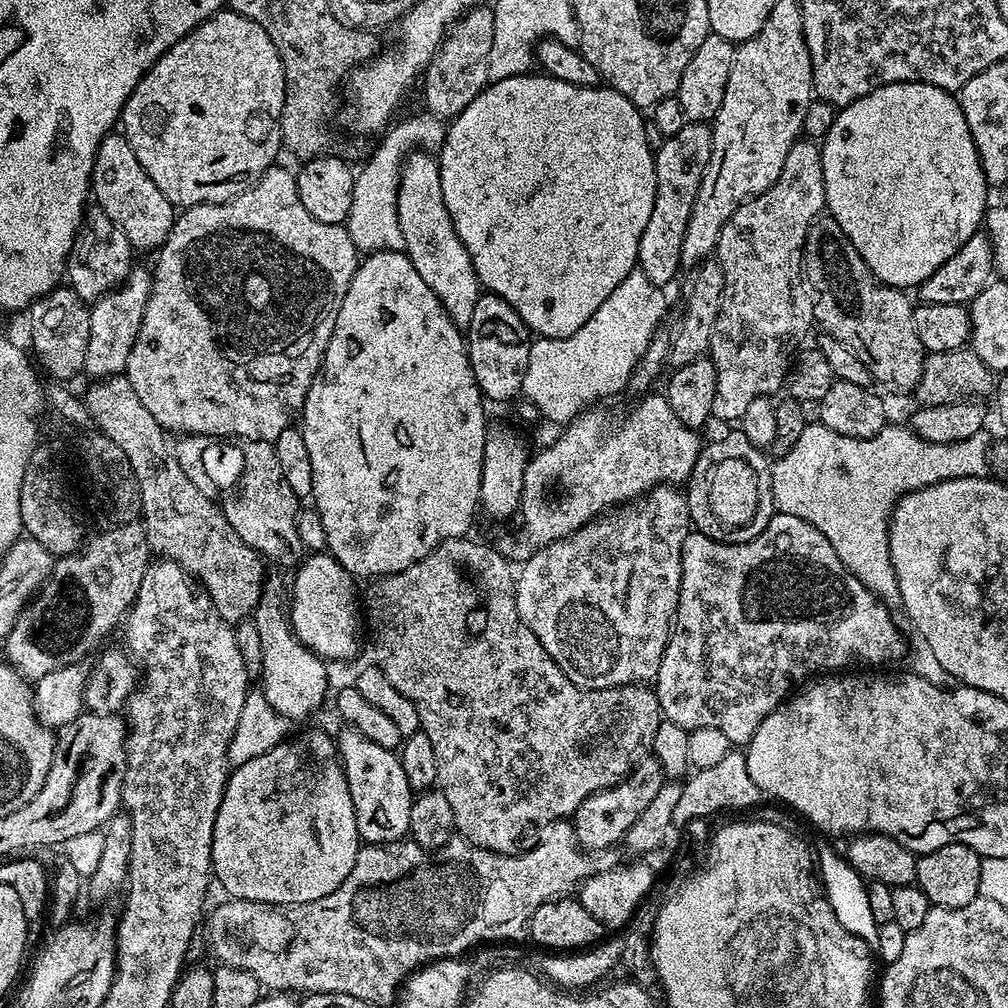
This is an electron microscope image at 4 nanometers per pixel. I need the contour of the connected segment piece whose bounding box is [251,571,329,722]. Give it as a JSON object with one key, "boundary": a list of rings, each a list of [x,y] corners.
{"boundary":[[[269,571],[264,577],[260,602],[251,617],[258,634],[262,638],[262,662],[258,679],[259,687],[266,694],[266,702],[274,706],[278,714],[282,714],[290,722],[304,720],[311,712],[316,712],[324,704],[328,696],[329,665],[319,656],[309,651],[300,643],[290,627],[290,616],[280,605],[280,599],[286,596],[286,580],[279,576],[279,571]]]}

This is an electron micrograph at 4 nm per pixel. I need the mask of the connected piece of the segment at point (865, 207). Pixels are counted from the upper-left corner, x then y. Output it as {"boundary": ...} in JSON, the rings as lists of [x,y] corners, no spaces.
{"boundary":[[[884,84],[874,89],[869,96],[858,98],[853,104],[843,105],[834,118],[834,126],[824,136],[820,144],[822,154],[822,178],[826,186],[824,203],[827,211],[836,219],[838,226],[850,238],[850,242],[862,254],[866,266],[884,284],[890,284],[901,290],[915,289],[930,274],[934,274],[947,260],[963,246],[967,240],[981,231],[986,220],[986,209],[989,207],[988,192],[990,185],[984,177],[984,171],[978,158],[978,150],[974,146],[974,138],[970,134],[970,126],[966,126],[966,118],[960,109],[959,99],[953,93],[929,84]]]}

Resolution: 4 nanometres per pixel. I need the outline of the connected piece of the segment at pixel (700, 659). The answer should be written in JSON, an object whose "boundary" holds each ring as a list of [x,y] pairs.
{"boundary":[[[776,512],[770,518],[770,522],[766,526],[766,530],[762,530],[762,534],[758,534],[752,540],[747,540],[745,544],[723,544],[721,540],[711,540],[709,536],[702,534],[701,532],[697,532],[695,530],[689,531],[686,542],[682,542],[682,578],[680,579],[680,601],[676,607],[676,619],[672,621],[672,631],[668,634],[668,645],[662,654],[662,662],[658,666],[658,674],[654,681],[654,691],[658,698],[658,702],[660,703],[661,717],[689,730],[694,728],[705,728],[706,726],[714,726],[714,730],[722,730],[722,734],[726,734],[726,738],[730,738],[732,745],[746,746],[754,738],[754,734],[758,730],[758,726],[762,726],[764,719],[767,718],[767,716],[769,716],[771,712],[779,706],[779,704],[783,704],[785,700],[789,699],[790,693],[793,689],[795,689],[805,678],[811,677],[813,674],[819,673],[821,670],[844,670],[847,669],[844,668],[847,664],[884,664],[887,660],[898,659],[904,650],[904,636],[898,629],[896,629],[896,624],[892,621],[892,616],[888,613],[888,608],[889,605],[885,603],[885,601],[879,599],[875,592],[871,592],[871,590],[868,589],[865,584],[858,579],[858,577],[849,572],[847,566],[842,562],[842,558],[838,558],[838,554],[834,554],[834,546],[830,546],[830,542],[826,542],[826,534],[822,534],[822,530],[818,530],[814,526],[810,526],[810,522],[806,522],[802,518],[794,518],[794,514]]]}

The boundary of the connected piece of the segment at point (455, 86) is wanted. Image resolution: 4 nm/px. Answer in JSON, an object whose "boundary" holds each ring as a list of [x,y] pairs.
{"boundary":[[[491,7],[472,8],[459,20],[454,21],[424,71],[423,107],[445,122],[462,114],[462,110],[466,110],[466,106],[470,106],[476,95],[490,83],[488,78],[490,46],[494,46],[494,14]]]}

